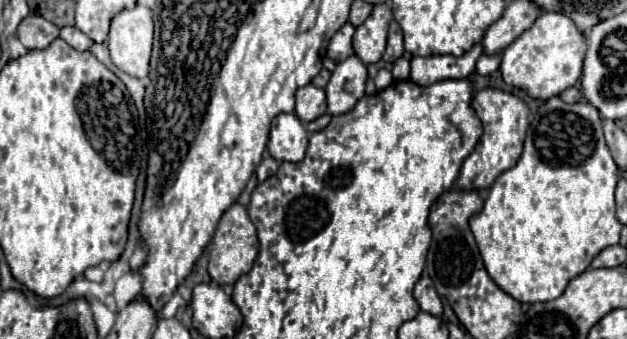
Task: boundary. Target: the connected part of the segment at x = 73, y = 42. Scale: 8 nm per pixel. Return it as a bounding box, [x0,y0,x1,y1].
[59,26,91,50]

